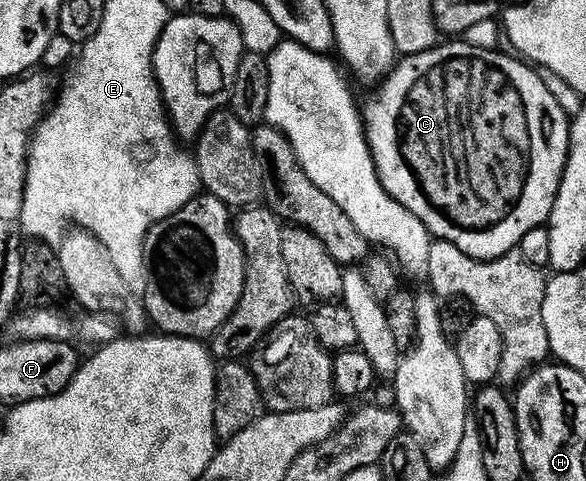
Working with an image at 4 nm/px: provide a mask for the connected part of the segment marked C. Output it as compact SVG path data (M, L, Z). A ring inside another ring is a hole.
M444 40L437 45L431 46L428 50L423 50L417 54L405 54L395 63L395 65L393 65L392 69L384 75L382 81L377 85L381 86L377 88L376 95L374 95L365 106L364 103L362 106L364 138L368 142L368 150L371 152L372 159L374 160L376 175L378 176L378 180L382 184L382 188L385 192L394 200L398 200L398 204L402 204L402 208L414 212L414 216L418 216L418 220L422 220L422 224L426 229L428 229L428 233L433 239L441 238L442 240L446 240L450 244L462 248L462 252L466 252L466 256L470 256L471 258L483 258L485 260L490 258L500 258L503 254L515 251L520 245L522 236L526 236L526 232L530 232L530 228L542 226L547 223L548 213L552 211L552 205L554 204L556 193L558 192L560 177L562 176L564 165L568 159L568 124L570 118L567 114L564 114L562 108L559 107L557 100L554 100L554 96L550 94L549 89L546 88L546 84L543 83L541 75L537 73L537 71L533 69L527 61L521 60L519 57L513 56L511 53L508 53L508 55L499 54L499 52L499 49L495 48L493 50L487 50L485 47L476 47L474 44L470 44L463 40Z

